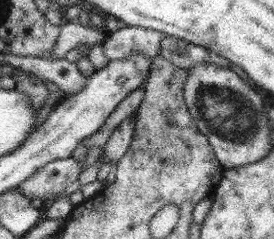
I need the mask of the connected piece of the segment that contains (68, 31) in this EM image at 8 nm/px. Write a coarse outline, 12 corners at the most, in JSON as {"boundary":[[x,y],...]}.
{"boundary":[[81,21],[63,23],[52,59],[64,59],[78,45],[102,44],[102,33]]}

